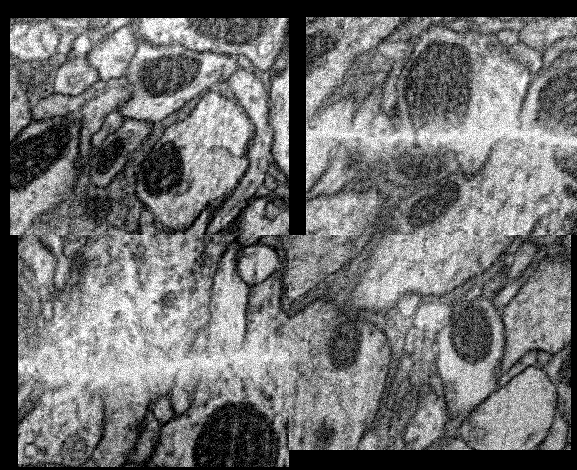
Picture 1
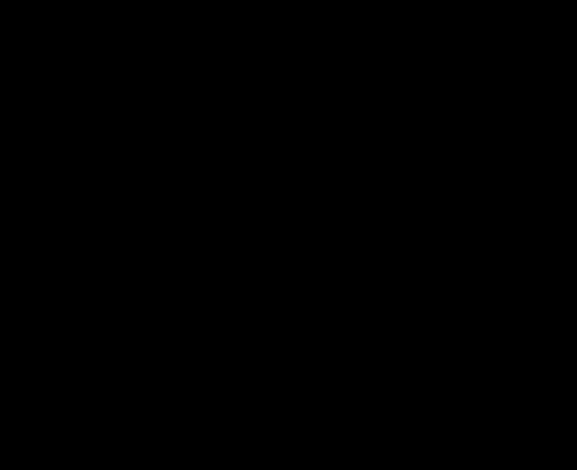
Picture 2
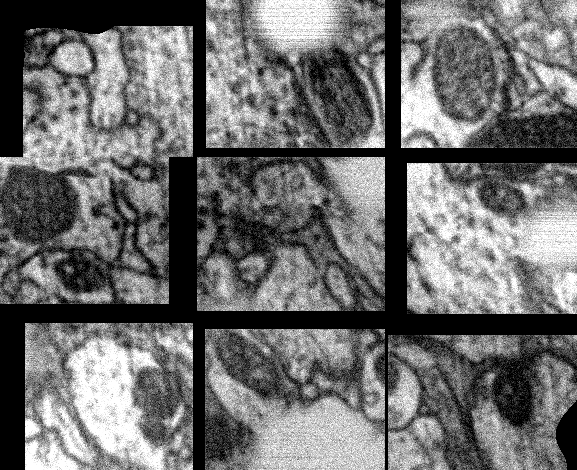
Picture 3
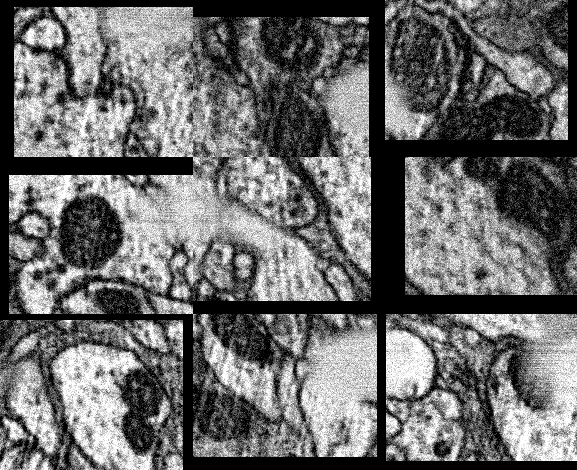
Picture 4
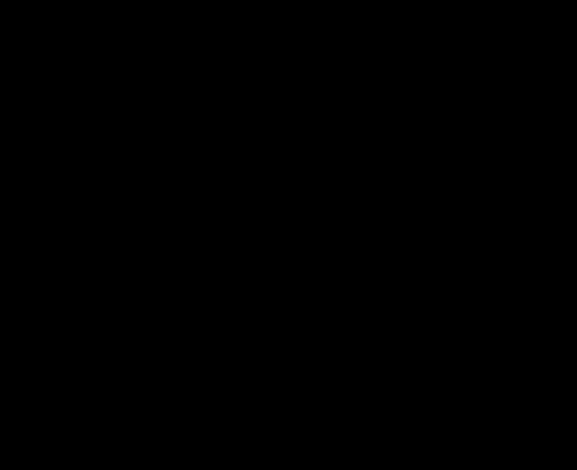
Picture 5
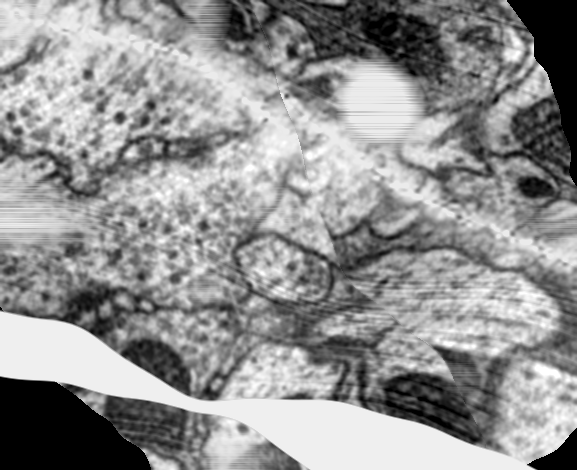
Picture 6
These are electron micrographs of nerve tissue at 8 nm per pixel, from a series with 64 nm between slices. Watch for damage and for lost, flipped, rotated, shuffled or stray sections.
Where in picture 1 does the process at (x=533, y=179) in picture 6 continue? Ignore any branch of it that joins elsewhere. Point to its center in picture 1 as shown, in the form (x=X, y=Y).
(x=427, y=428)

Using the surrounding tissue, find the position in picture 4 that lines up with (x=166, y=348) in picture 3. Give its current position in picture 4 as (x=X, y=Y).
(x=149, y=349)

